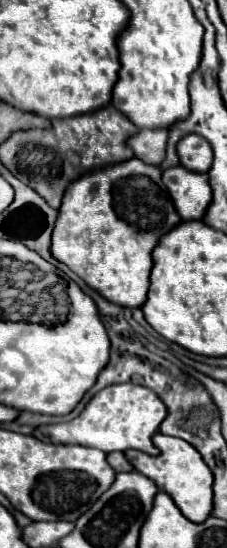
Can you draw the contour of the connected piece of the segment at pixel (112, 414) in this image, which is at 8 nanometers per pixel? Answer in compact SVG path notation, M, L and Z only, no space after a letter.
M113 384L97 392L91 402L85 406L81 416L77 416L71 422L61 422L53 426L43 426L33 432L35 438L43 442L59 442L59 444L81 444L99 448L103 452L115 452L115 450L141 450L151 456L159 454L159 448L153 446L151 438L159 430L159 424L165 420L167 408L159 400L159 396L143 388L139 384Z

